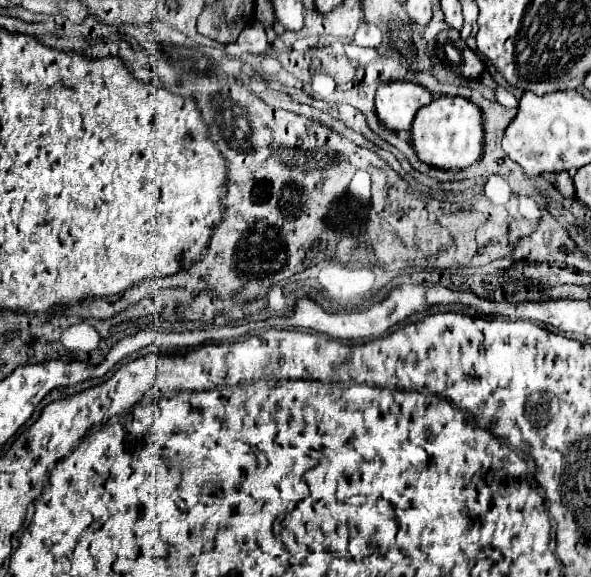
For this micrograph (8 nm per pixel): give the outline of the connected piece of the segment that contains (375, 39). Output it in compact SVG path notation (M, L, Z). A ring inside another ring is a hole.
M362 25L356 35L354 35L354 41L362 47L378 47L382 43L382 31L374 25Z

